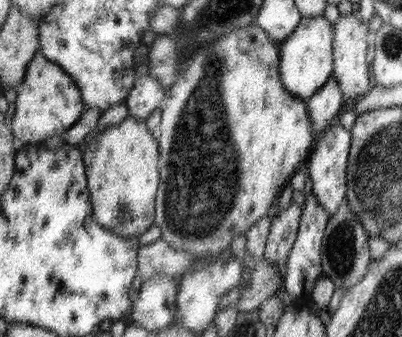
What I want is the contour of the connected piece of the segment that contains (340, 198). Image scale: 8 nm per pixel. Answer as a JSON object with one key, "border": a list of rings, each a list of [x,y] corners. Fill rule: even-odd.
{"border":[[[339,123],[333,124],[316,141],[313,151],[306,161],[307,173],[312,181],[312,193],[328,214],[336,214],[347,203],[348,162],[352,147],[352,132]]]}

